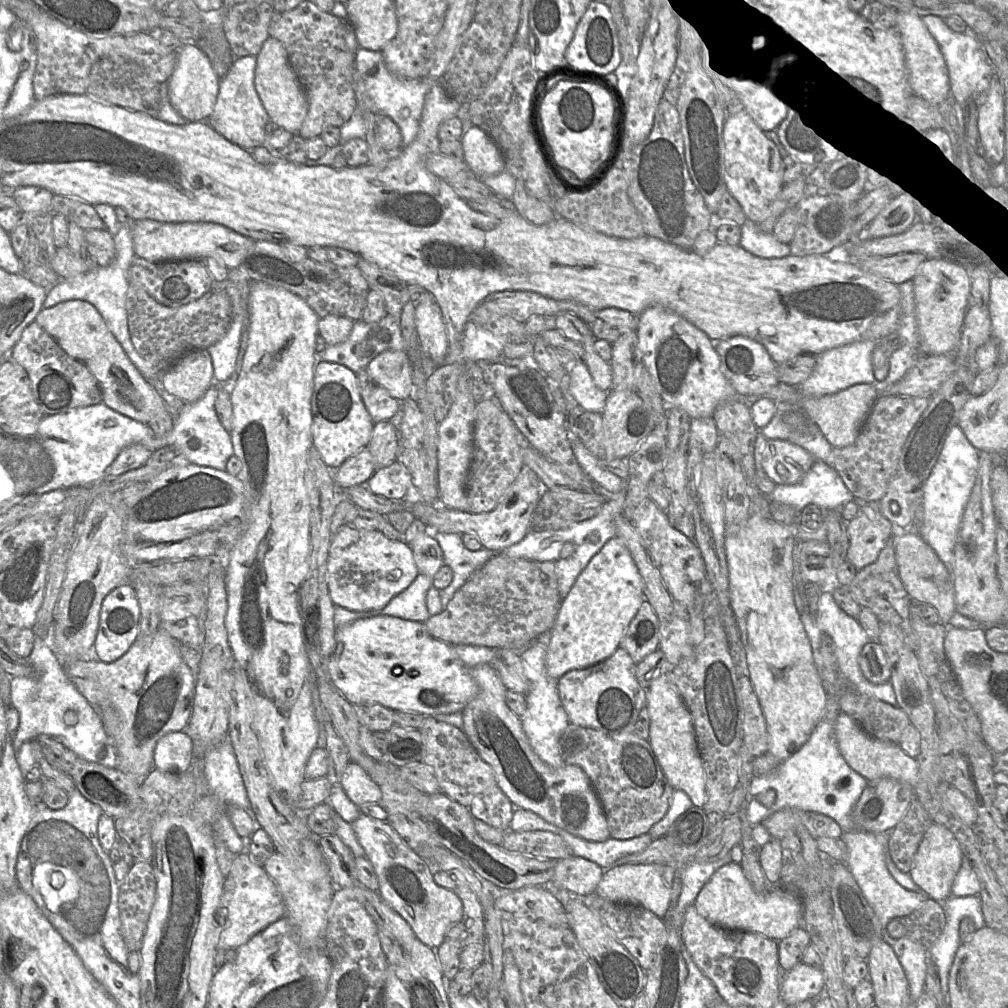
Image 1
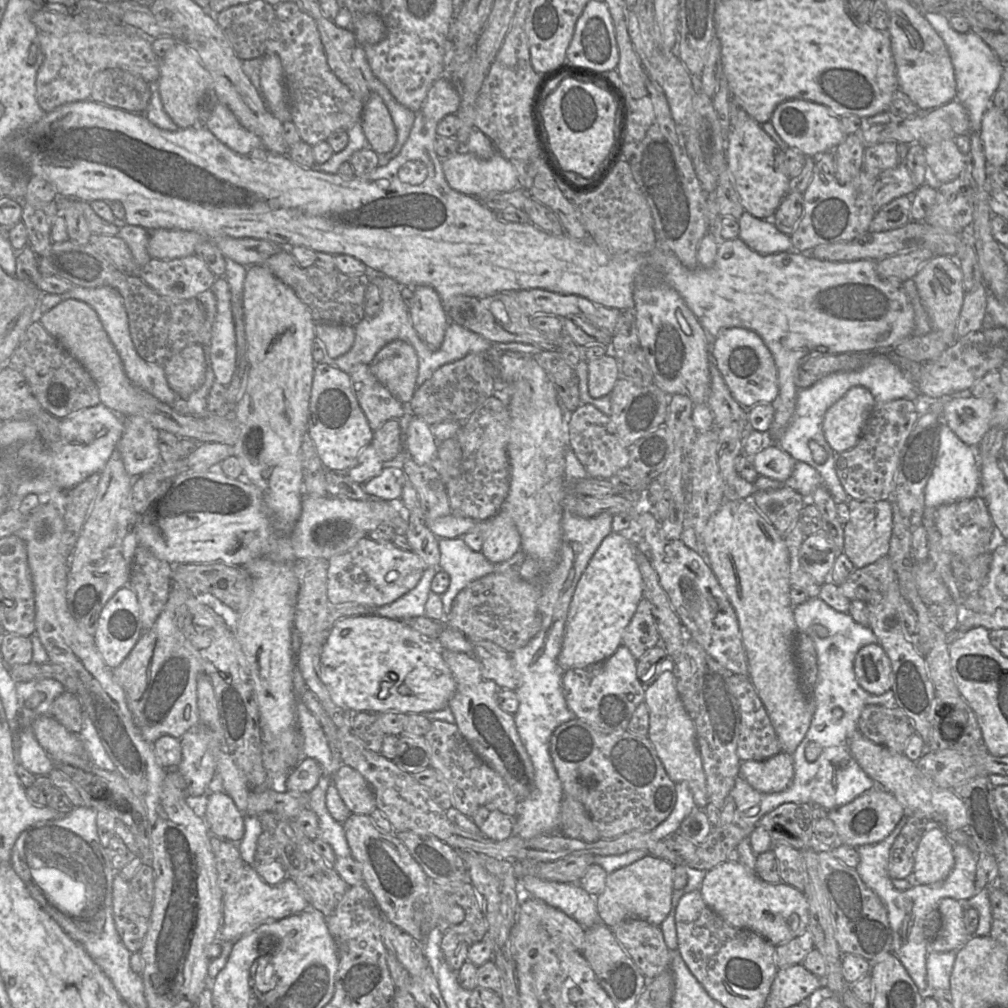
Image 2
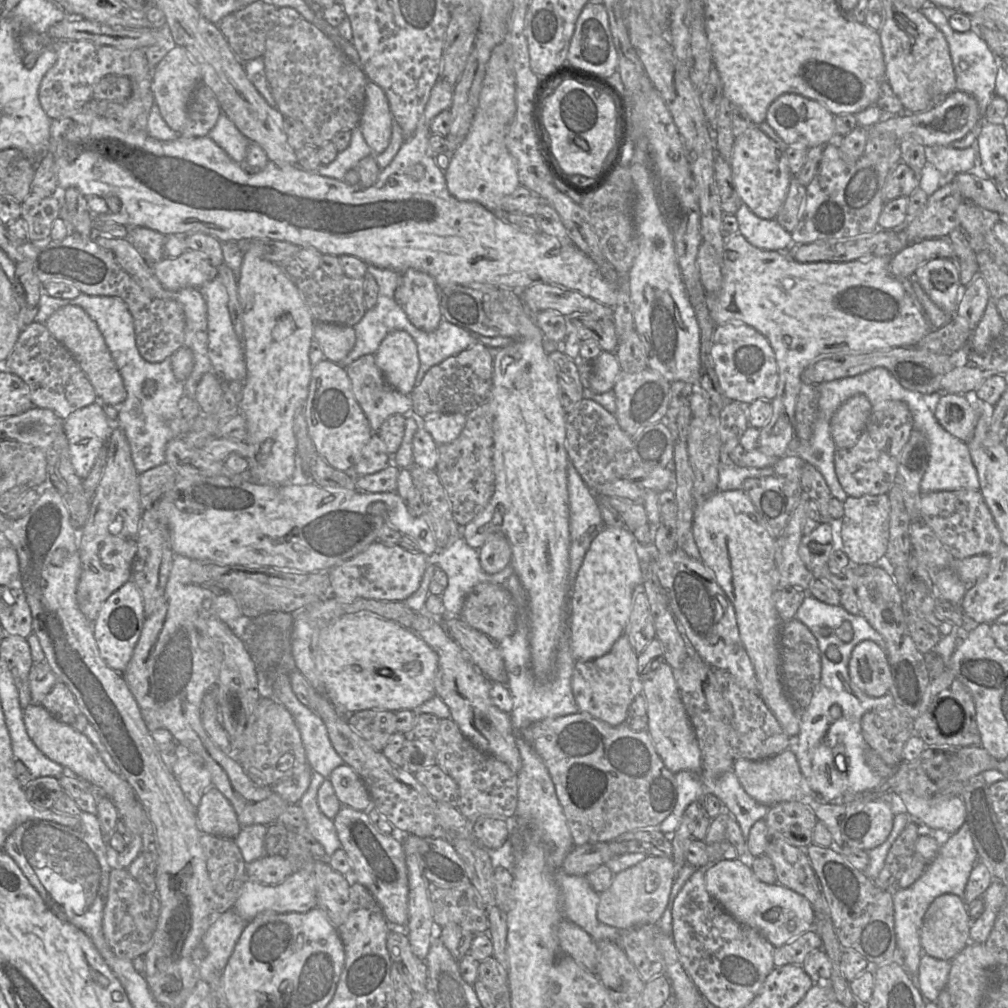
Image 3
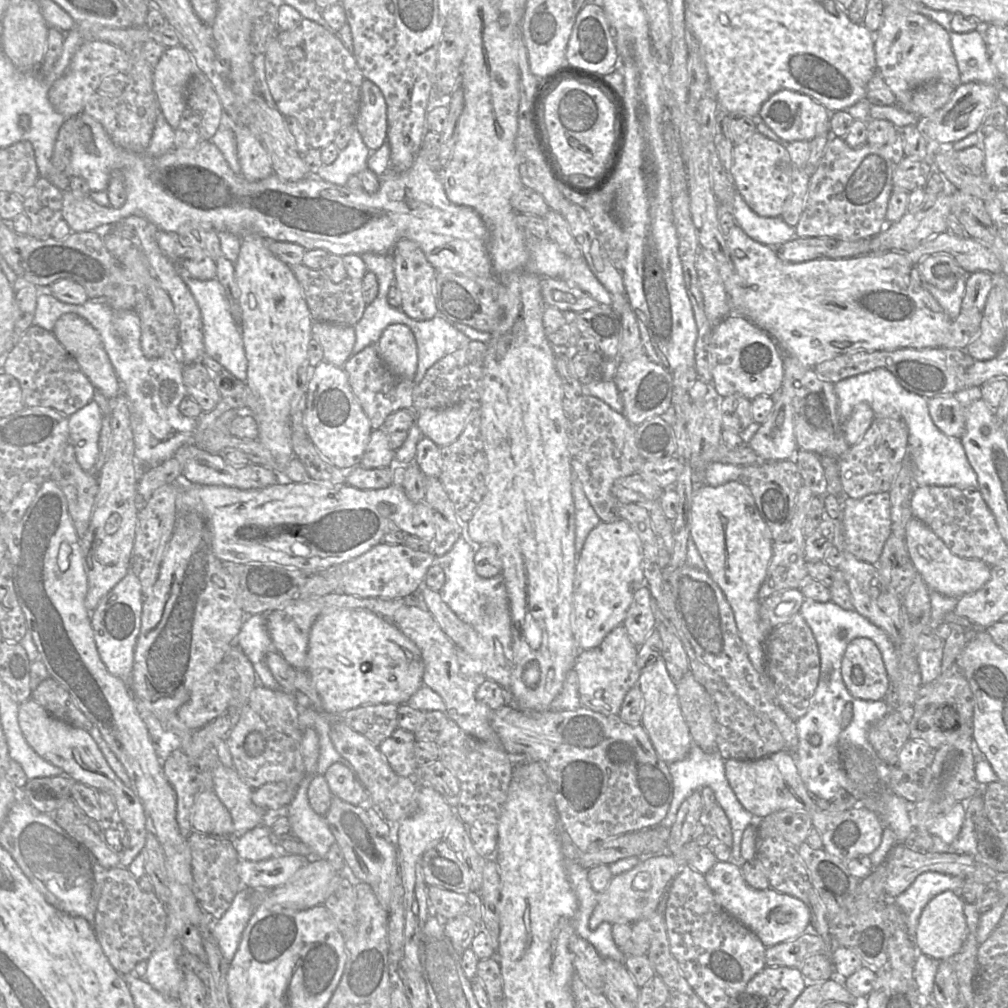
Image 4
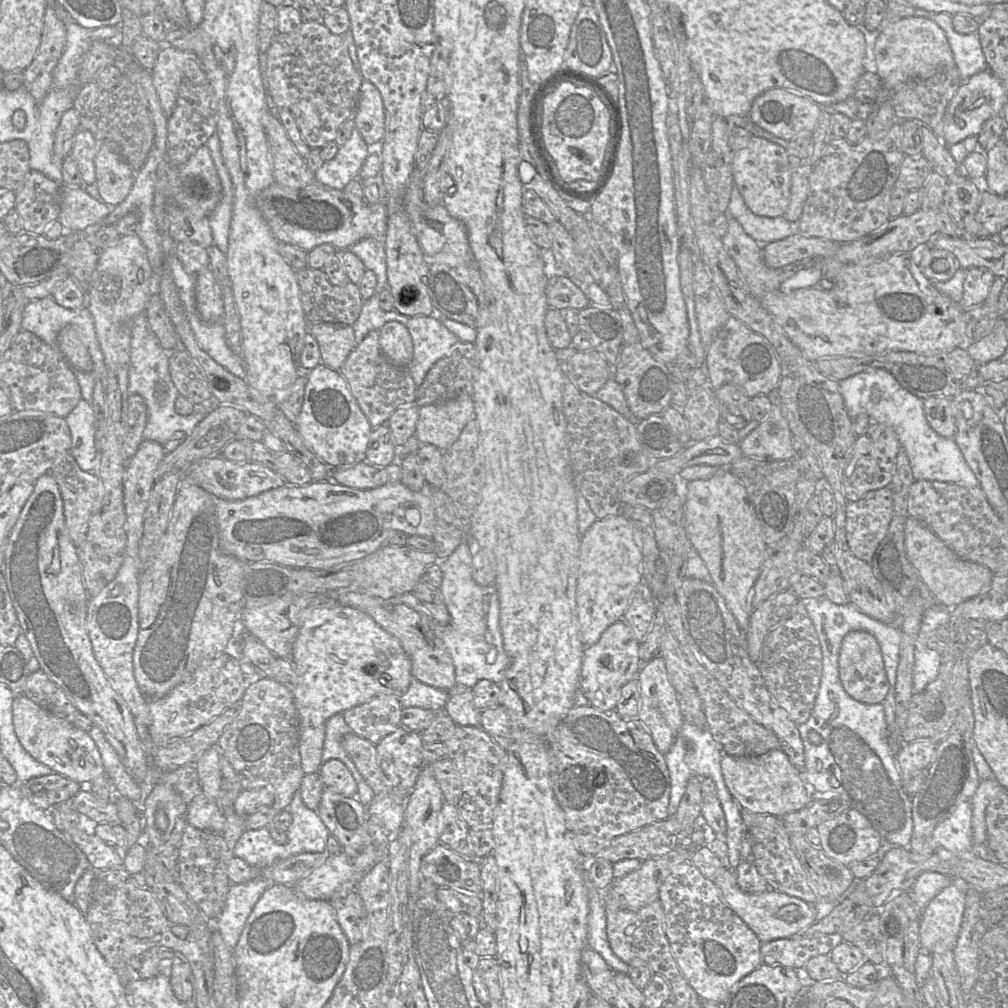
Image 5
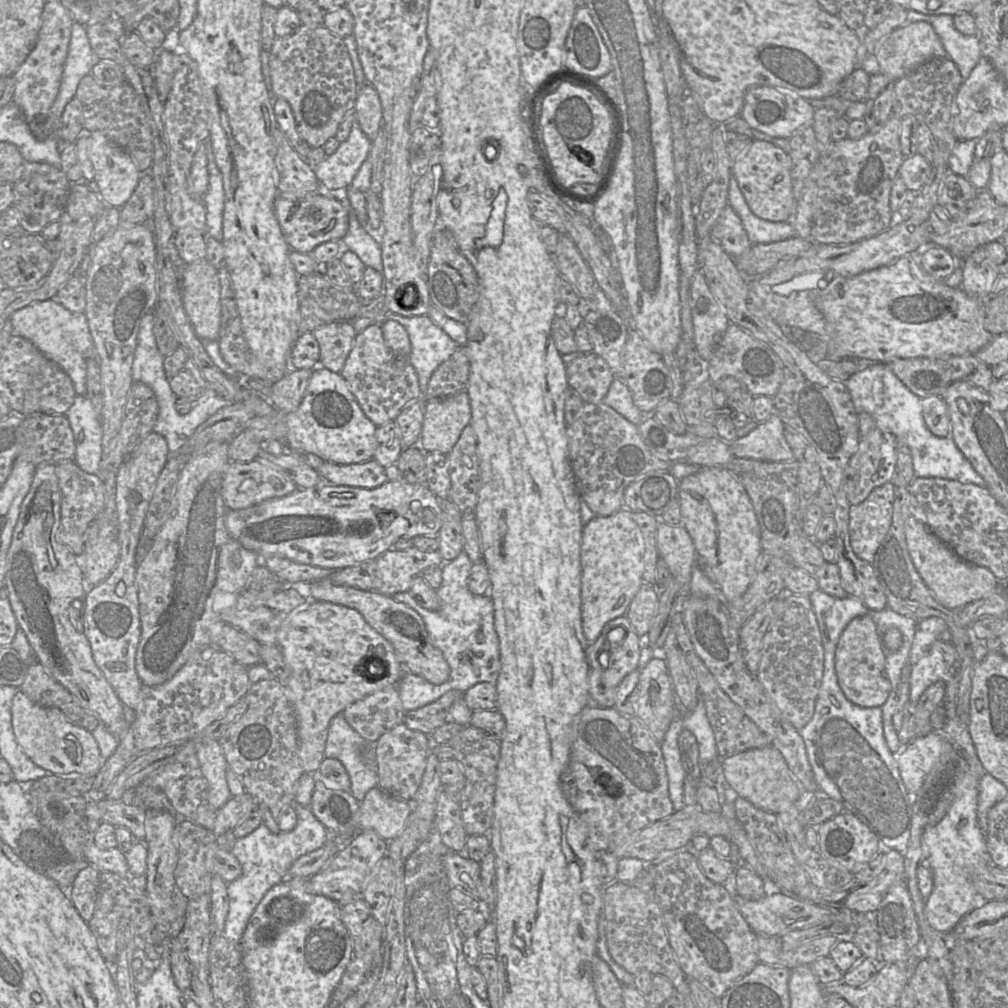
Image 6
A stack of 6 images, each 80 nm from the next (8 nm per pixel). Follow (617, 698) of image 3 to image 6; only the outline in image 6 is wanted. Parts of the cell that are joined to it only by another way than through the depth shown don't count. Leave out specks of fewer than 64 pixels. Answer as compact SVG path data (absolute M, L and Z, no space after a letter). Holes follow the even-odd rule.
M624 615L607 622L597 640L589 643L586 650L586 657L589 664L589 694L600 707L614 707L619 684L625 676L638 669L641 648L644 645L643 641L644 639L636 634L628 618ZM615 629L624 631L624 639L620 644L613 643L610 645L607 636L609 632Z

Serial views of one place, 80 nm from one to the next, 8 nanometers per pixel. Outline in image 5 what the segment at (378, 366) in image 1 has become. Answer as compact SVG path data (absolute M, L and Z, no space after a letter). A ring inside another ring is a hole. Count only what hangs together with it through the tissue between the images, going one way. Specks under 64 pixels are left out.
M396 321L384 324L379 330L379 344L382 352L393 363L409 366L413 357L413 343L403 324Z

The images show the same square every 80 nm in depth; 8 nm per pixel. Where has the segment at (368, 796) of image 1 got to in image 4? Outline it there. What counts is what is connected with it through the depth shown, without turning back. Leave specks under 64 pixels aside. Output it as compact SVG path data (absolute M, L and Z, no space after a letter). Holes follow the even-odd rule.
M332 764L323 775L334 797L356 806L364 806L368 794L352 769Z

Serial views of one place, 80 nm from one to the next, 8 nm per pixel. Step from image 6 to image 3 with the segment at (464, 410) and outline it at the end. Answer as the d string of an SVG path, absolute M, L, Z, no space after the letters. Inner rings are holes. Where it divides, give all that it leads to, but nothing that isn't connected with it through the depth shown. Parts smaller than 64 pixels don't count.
M442 413L424 418L423 427L438 445L449 444L461 434L466 420L465 414Z

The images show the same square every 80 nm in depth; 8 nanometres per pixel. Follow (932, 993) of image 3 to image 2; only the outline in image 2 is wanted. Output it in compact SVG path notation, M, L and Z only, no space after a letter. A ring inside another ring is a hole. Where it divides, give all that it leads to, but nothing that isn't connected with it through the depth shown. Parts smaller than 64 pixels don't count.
M928 951L926 959L926 980L928 991L941 990L943 997L951 1001L950 976L957 951L935 952Z

